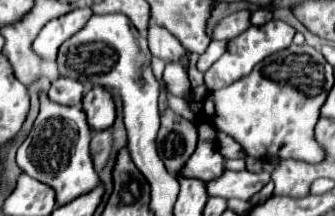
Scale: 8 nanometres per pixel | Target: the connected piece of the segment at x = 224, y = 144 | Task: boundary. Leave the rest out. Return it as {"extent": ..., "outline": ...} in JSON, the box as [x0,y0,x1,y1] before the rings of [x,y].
{"extent":[218,133,244,159],"outline":[[[218,133],[218,149],[222,153],[224,159],[238,159],[238,157],[244,157],[244,151],[242,147],[230,139],[226,133]]]}

